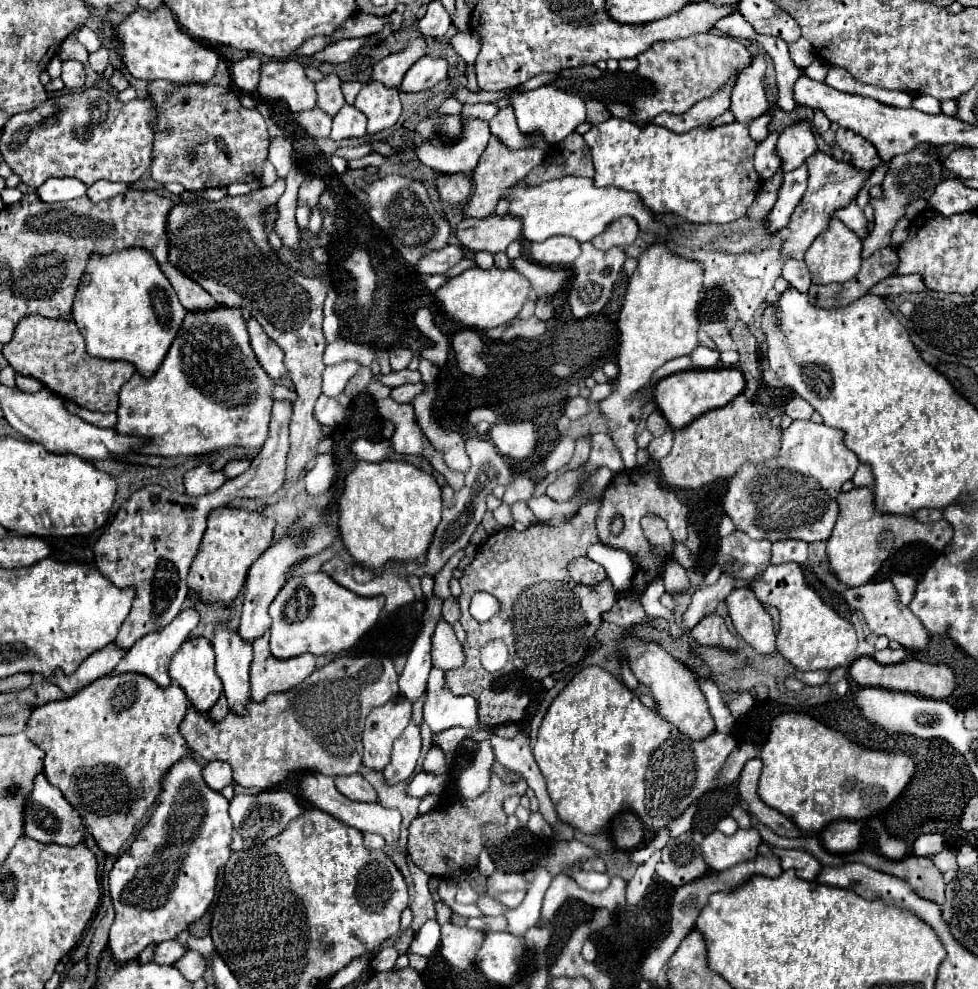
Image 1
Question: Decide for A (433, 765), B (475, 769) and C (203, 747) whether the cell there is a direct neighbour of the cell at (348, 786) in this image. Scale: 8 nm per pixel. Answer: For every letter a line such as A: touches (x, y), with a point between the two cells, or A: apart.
A: apart
B: apart
C: touches (346, 774)

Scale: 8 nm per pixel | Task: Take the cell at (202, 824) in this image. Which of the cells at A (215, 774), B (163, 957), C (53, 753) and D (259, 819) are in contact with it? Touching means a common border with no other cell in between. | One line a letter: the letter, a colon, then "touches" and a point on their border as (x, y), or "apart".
A: touches (206, 784)
B: touches (166, 940)
C: touches (164, 776)
D: touches (232, 826)

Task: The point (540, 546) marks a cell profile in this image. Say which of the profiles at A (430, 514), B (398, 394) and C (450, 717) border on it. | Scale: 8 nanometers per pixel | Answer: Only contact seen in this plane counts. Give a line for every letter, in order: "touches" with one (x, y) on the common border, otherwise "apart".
A: apart
B: apart
C: touches (461, 695)

